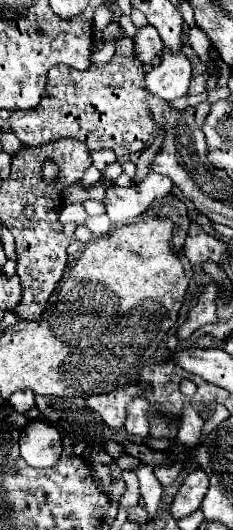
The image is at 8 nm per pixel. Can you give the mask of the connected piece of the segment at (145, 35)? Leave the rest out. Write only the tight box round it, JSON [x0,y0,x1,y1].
[133,25,163,69]

